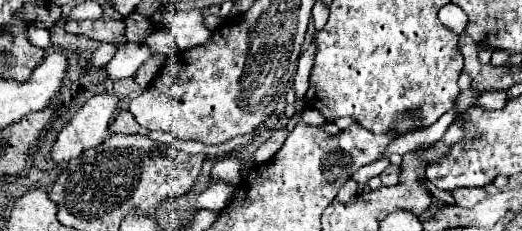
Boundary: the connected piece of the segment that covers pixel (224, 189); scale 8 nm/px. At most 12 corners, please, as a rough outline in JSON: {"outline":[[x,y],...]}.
{"outline":[[211,184],[197,196],[197,210],[221,212],[233,186]]}

